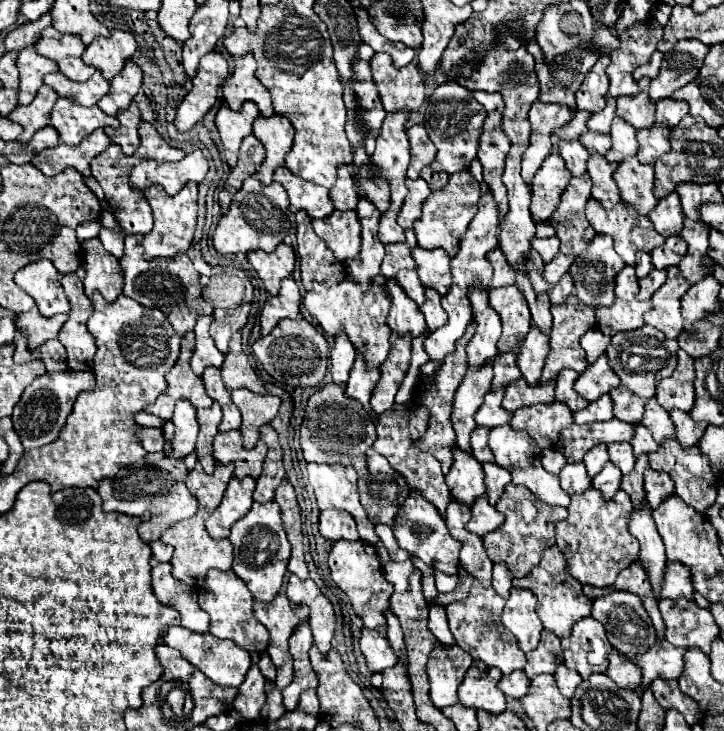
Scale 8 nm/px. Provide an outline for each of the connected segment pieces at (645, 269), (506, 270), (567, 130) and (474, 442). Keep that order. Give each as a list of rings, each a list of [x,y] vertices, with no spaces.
[[[639,252],[637,254],[637,264],[635,264],[635,272],[639,278],[645,278],[649,272],[651,272],[653,264],[651,264],[651,256],[645,254],[645,252]]]
[[[499,248],[491,250],[487,258],[493,264],[493,286],[509,286],[509,284],[515,284],[515,270],[505,260],[505,254]]]
[[[577,112],[577,116],[573,116],[569,124],[557,130],[557,136],[561,140],[579,140],[579,136],[587,132],[587,120],[589,120],[587,112]]]
[[[479,426],[479,428],[475,428],[475,430],[471,432],[471,454],[473,454],[481,464],[493,462],[493,452],[491,452],[489,446],[487,446],[487,434],[489,434],[489,428],[483,428],[483,426]]]

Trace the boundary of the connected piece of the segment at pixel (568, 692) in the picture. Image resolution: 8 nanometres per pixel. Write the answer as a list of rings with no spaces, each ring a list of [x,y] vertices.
[[[559,664],[557,672],[555,672],[553,676],[555,676],[555,680],[557,680],[557,686],[559,686],[561,694],[567,696],[567,698],[573,698],[575,688],[581,684],[581,676],[577,676],[577,672],[565,668],[565,664]]]

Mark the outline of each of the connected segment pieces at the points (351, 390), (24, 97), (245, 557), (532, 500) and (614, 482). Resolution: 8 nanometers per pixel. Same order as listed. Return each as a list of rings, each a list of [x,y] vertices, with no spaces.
[[[357,356],[353,368],[351,368],[351,376],[349,376],[349,382],[345,384],[345,394],[349,398],[355,398],[363,404],[363,408],[367,410],[369,418],[373,418],[377,422],[377,414],[371,412],[371,406],[369,406],[369,398],[371,398],[371,392],[375,388],[379,380],[379,370],[377,368],[371,368],[367,370],[365,364],[363,364],[363,358]]]
[[[27,46],[25,50],[19,52],[17,68],[19,68],[19,78],[21,78],[19,104],[33,102],[37,90],[43,86],[43,76],[59,70],[57,64],[53,64],[53,60],[39,56],[33,46]]]
[[[271,500],[269,504],[253,502],[247,516],[237,520],[237,524],[233,524],[229,540],[235,548],[233,572],[241,580],[245,580],[245,584],[255,600],[265,600],[265,602],[273,600],[283,584],[283,576],[285,576],[287,562],[291,556],[289,540],[283,530],[283,522],[281,522],[279,508],[277,508],[275,500]]]
[[[509,484],[497,502],[497,510],[505,516],[505,522],[497,532],[483,536],[483,546],[493,562],[505,562],[515,578],[523,578],[539,564],[541,554],[555,544],[555,524],[565,520],[567,508],[541,504],[541,500],[537,500],[527,488]]]
[[[607,462],[605,468],[593,478],[593,488],[601,490],[605,500],[611,500],[621,488],[621,476],[623,476],[621,470],[613,462]]]

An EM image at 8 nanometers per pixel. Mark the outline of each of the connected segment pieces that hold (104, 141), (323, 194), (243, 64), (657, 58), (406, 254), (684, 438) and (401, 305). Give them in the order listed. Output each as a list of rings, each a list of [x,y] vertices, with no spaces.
[[[97,128],[93,134],[89,134],[85,140],[81,140],[79,146],[67,146],[59,144],[55,148],[47,148],[45,152],[39,152],[33,156],[33,164],[45,174],[45,176],[55,176],[63,172],[65,168],[75,168],[81,172],[83,178],[91,176],[91,160],[103,152],[111,144],[109,136],[105,134],[103,128]]]
[[[285,166],[277,168],[275,182],[283,184],[283,188],[287,190],[291,212],[307,210],[311,218],[325,218],[335,210],[327,188],[321,188],[319,184],[309,184],[299,176],[293,176],[293,172],[289,172]]]
[[[253,56],[235,58],[235,68],[233,68],[231,76],[223,84],[223,100],[233,110],[239,110],[243,102],[251,100],[251,102],[255,102],[259,106],[263,116],[275,114],[273,106],[271,106],[269,90],[255,76]]]
[[[655,52],[653,54],[653,58],[651,58],[651,62],[647,62],[647,64],[643,64],[643,66],[639,66],[635,72],[633,72],[633,78],[635,78],[635,82],[639,82],[641,78],[655,78],[657,76],[657,72],[659,72],[659,68],[661,68],[661,60],[663,60],[663,54],[661,52]]]
[[[405,230],[405,242],[401,244],[385,244],[385,260],[381,264],[381,274],[383,276],[395,276],[401,268],[415,268],[411,250],[417,246],[415,242],[415,232]]]
[[[671,410],[671,420],[675,422],[677,426],[677,442],[683,446],[683,448],[691,448],[697,444],[697,440],[701,440],[705,428],[699,428],[691,416],[687,412],[677,412],[677,410]]]
[[[387,278],[389,284],[385,284],[385,288],[389,288],[389,298],[391,298],[391,312],[387,316],[387,324],[393,332],[397,334],[413,334],[419,336],[421,332],[427,330],[425,318],[421,316],[421,310],[417,304],[413,304],[413,300],[409,300],[409,296],[405,296],[405,292],[401,292],[401,288],[397,288],[397,282],[393,278]]]

